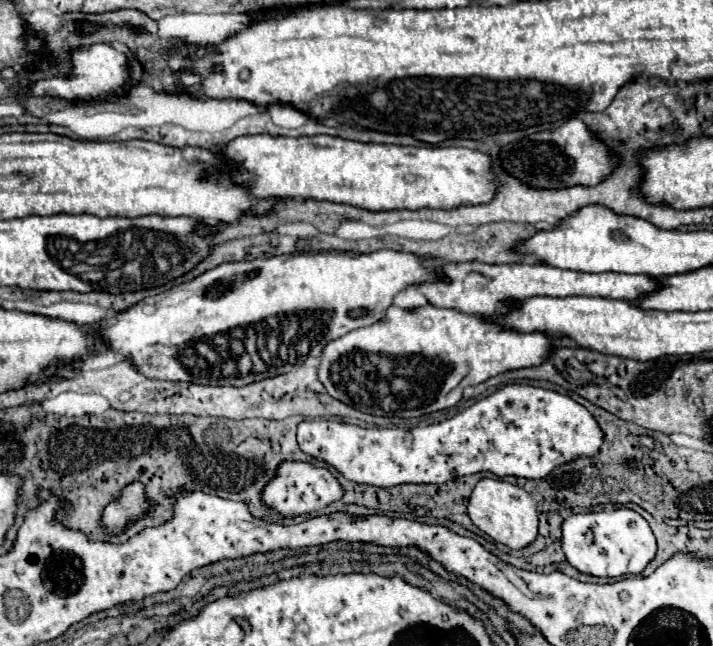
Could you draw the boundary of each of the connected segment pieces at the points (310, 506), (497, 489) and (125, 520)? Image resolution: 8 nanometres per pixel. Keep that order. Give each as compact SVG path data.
M284 460L284 464L280 464L280 468L276 468L276 476L264 486L260 500L264 506L272 508L274 512L278 512L286 518L294 518L294 516L324 510L332 502L338 502L342 496L344 496L344 488L328 472L328 468L318 468L310 462L300 462L300 460Z
M482 478L468 502L468 516L482 532L486 532L492 540L512 548L520 550L532 544L538 536L538 510L532 496L514 484L500 482L494 478Z
M128 482L122 492L104 506L100 516L100 528L110 536L120 536L136 520L152 512L152 502L146 496L142 482Z

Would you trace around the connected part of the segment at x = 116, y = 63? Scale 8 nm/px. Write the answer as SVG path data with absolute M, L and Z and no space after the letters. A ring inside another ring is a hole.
M94 44L94 46L76 48L74 54L72 54L72 64L74 64L72 76L40 80L30 88L30 92L36 94L36 96L50 94L50 96L62 96L62 98L68 98L68 100L84 100L86 102L86 100L102 98L110 92L120 92L126 86L128 76L130 76L126 56L110 44Z

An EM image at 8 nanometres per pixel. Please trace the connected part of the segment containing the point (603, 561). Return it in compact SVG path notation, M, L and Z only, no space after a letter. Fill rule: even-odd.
M616 508L610 512L572 514L562 524L562 550L566 560L582 574L598 578L618 578L626 574L640 574L656 556L656 538L648 522L630 508Z

